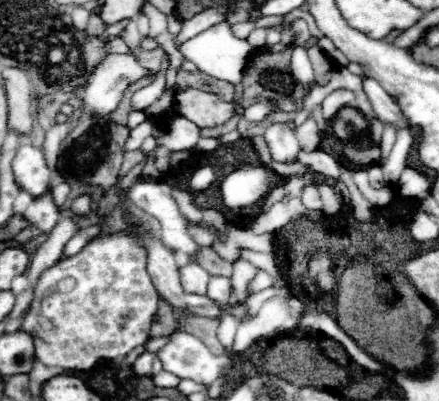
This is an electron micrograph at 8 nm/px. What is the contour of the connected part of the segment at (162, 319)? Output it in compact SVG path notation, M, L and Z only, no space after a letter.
M160 300L158 310L156 310L156 318L152 322L152 336L172 334L176 330L176 326L178 326L178 322L174 320L172 306L168 306L164 300Z

